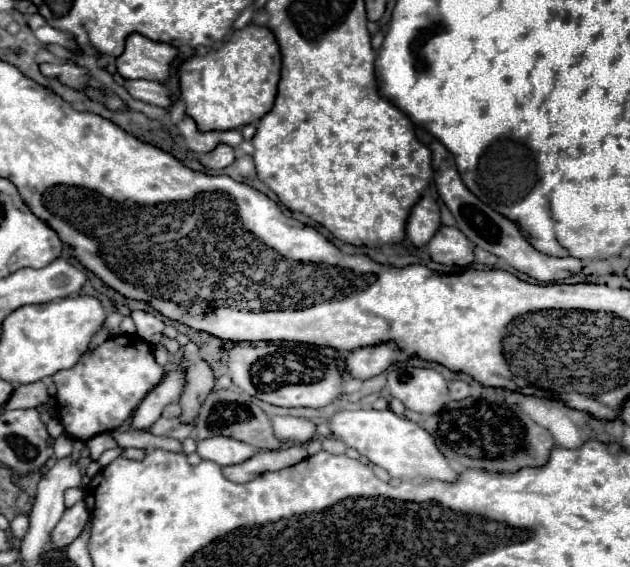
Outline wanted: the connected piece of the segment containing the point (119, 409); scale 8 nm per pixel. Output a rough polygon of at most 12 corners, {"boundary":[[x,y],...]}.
{"boundary":[[123,334],[53,374],[75,440],[117,430],[163,376]]}

